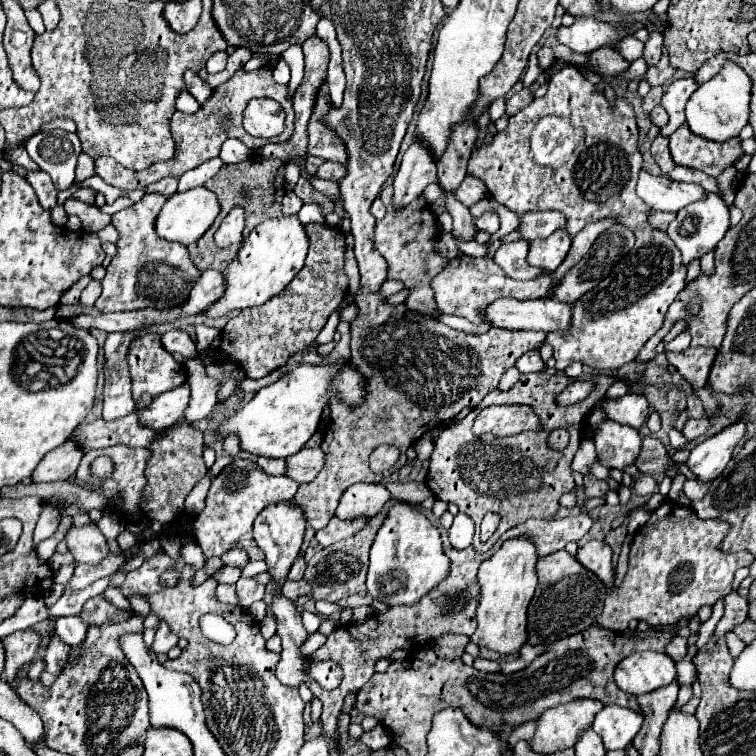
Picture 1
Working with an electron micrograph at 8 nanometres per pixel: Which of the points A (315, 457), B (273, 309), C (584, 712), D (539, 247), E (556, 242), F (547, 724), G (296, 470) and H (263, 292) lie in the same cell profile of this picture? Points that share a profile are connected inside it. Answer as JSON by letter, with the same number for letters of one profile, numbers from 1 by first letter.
{"A":1,"B":2,"C":3,"D":4,"E":4,"F":3,"G":1,"H":5}

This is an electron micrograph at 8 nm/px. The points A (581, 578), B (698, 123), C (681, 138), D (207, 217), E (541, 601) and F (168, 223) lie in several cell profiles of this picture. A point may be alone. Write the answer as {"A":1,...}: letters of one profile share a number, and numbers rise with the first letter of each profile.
{"A":1,"B":2,"C":3,"D":4,"E":1,"F":4}

